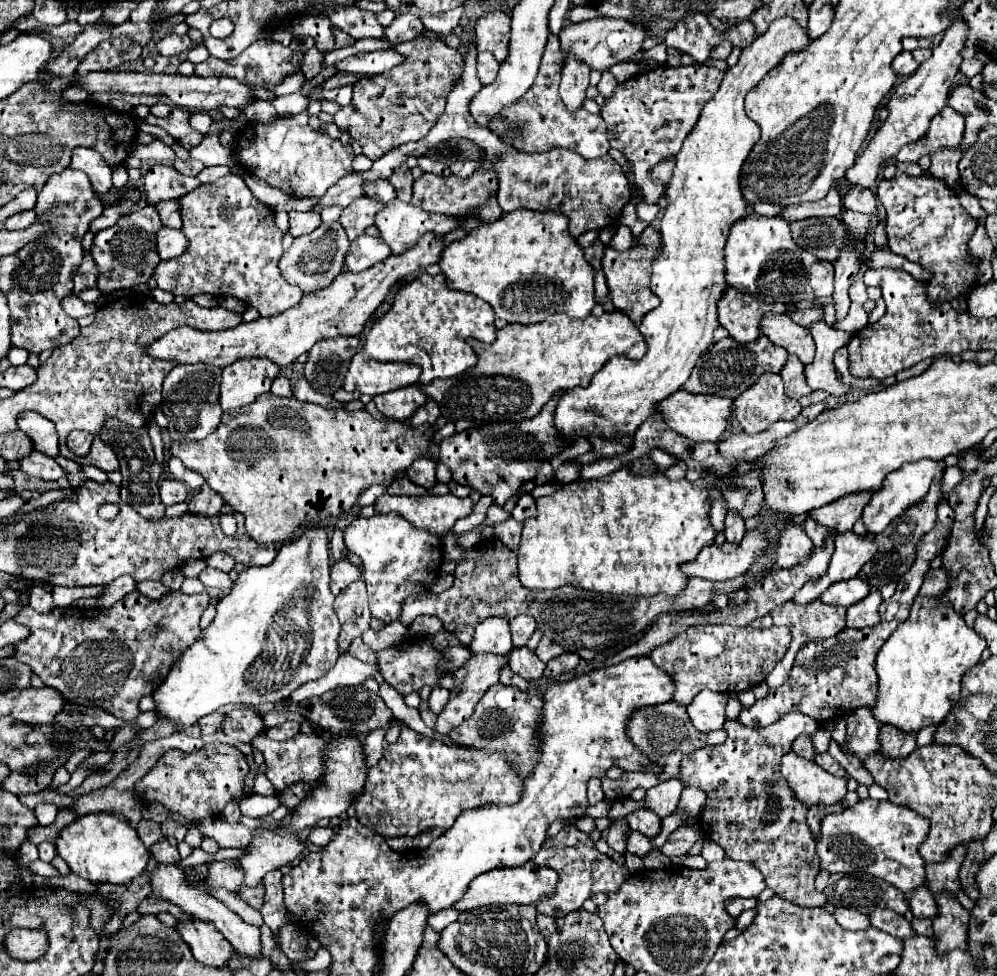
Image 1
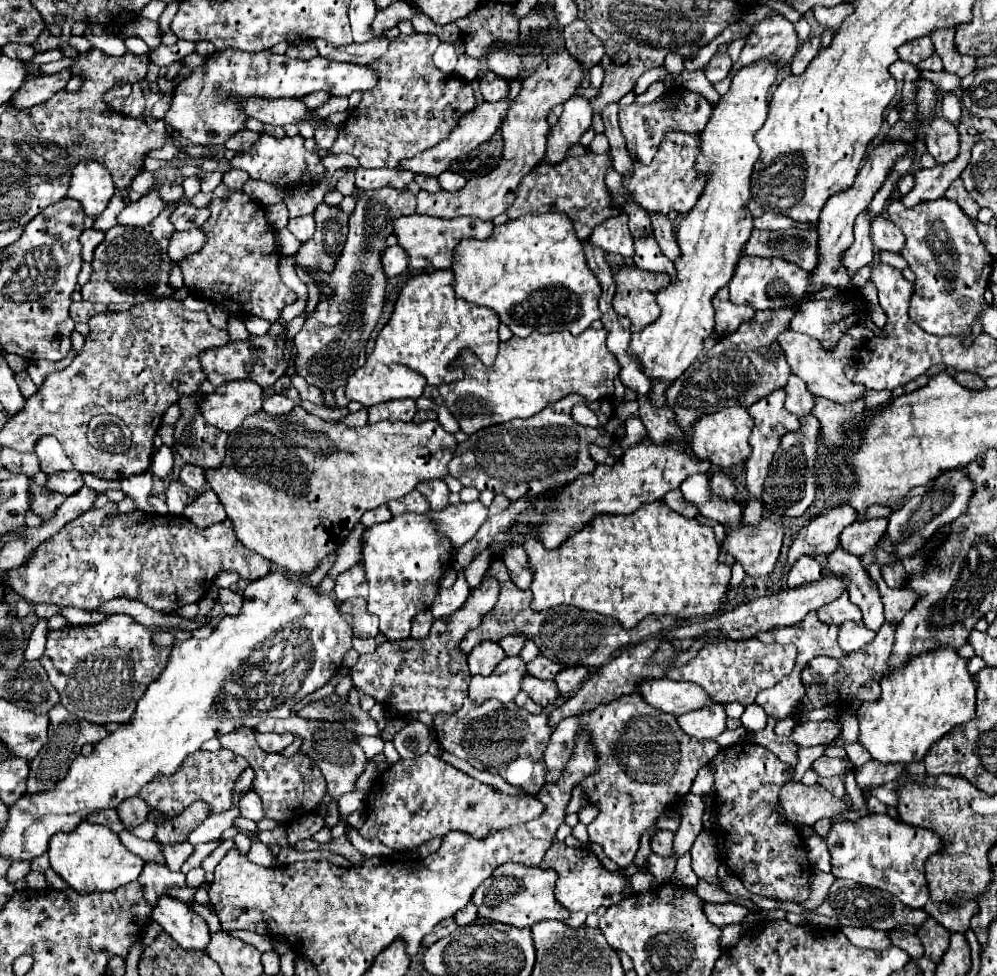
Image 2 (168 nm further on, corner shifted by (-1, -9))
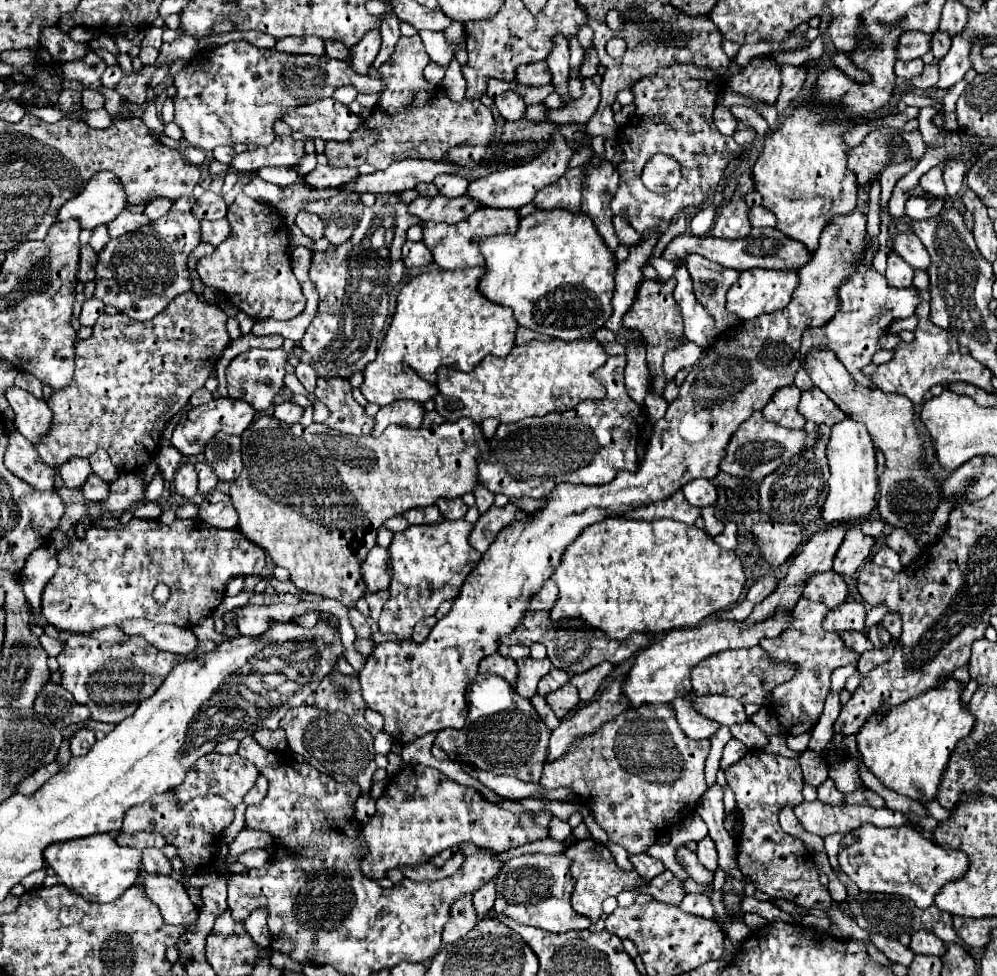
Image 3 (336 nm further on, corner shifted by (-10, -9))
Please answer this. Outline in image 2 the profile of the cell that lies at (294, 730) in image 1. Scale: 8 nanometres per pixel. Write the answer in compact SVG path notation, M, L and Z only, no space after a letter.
M257 732L255 736L257 736L257 744L265 752L281 752L283 748L287 748L293 742L291 734L275 734L275 732L261 734L261 732Z

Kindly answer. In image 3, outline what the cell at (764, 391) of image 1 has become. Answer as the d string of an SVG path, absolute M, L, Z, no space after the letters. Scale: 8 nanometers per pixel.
M784 386L776 390L772 400L764 406L762 416L788 429L802 430L806 420L796 410L798 402L800 402L800 390L796 386Z

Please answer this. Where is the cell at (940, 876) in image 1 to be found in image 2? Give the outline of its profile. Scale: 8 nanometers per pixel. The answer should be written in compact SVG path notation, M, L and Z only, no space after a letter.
M967 900L963 906L949 906L949 904L935 904L927 902L925 912L931 914L945 930L965 934L969 930L971 918L979 912L979 904L975 900Z

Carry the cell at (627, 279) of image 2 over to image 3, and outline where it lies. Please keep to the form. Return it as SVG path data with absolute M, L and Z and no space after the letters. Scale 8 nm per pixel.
M670 278L666 282L662 280L642 280L642 284L638 286L634 304L630 306L630 310L624 314L624 328L630 330L640 330L646 342L646 360L648 360L648 368L652 374L662 376L662 356L680 346L684 342L682 336L682 314L680 314L680 306L676 302L676 298L672 296L676 286L676 280Z

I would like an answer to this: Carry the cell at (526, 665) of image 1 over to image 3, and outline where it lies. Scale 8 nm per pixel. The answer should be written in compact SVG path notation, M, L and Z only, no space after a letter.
M566 682L566 684L560 686L558 690L546 694L546 702L550 704L550 708L554 710L554 714L556 714L558 718L564 718L568 712L572 712L574 708L578 708L580 698L578 698L576 686L572 686L570 682Z

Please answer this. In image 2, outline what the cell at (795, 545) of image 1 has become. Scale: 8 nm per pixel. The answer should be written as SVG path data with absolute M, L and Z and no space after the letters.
M801 556L799 562L791 568L791 572L787 574L787 586L789 588L799 588L803 584L809 584L809 582L817 582L825 576L827 572L823 570L823 566L815 560L815 558L809 558L809 556Z

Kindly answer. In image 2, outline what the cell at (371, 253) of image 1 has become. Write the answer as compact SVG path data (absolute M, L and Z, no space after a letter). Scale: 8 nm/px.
M391 246L391 248L385 250L385 254L383 254L383 270L385 270L387 278L399 276L407 268L409 268L409 258L407 258L407 252L401 246Z

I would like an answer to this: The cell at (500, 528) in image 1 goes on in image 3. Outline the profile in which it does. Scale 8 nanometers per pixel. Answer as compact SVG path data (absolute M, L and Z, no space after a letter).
M548 580L544 582L544 586L538 590L538 594L534 594L530 600L528 600L528 608L530 610L550 610L554 600L558 598L558 586Z

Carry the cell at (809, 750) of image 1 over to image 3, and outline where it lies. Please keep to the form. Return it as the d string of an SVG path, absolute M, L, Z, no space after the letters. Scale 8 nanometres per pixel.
M748 720L748 722L740 722L740 724L730 726L730 732L732 732L732 736L734 736L736 740L744 742L750 750L752 750L752 748L760 750L760 748L766 748L766 746L770 744L768 736L766 736L756 724L752 724L750 720Z

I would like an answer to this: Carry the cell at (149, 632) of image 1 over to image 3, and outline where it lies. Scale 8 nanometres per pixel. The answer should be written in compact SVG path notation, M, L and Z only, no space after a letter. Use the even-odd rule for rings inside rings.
M128 636L126 642L122 642L122 644L116 642L116 644L110 644L110 646L104 644L104 646L88 648L88 646L70 646L70 644L66 644L64 650L60 652L60 656L56 656L56 660L60 664L58 672L62 676L62 686L74 696L76 702L90 708L92 720L118 724L124 718L132 716L136 712L138 704L144 698L150 698L156 692L156 688L166 678L168 670L172 670L178 662L182 662L186 658L186 656L170 654L170 658L166 656L166 658L158 660L158 654L160 654L160 650L150 648L142 636ZM126 672L134 672L134 674L138 672L136 678L142 676L142 682L134 682L134 684L108 682L110 678L120 680Z

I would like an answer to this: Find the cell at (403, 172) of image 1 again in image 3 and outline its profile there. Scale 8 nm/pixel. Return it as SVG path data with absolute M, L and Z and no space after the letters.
M388 194L388 200L376 198L374 206L364 208L364 218L356 226L352 238L344 242L344 246L328 246L324 252L312 256L308 276L320 294L320 304L316 318L300 340L300 346L312 356L312 368L320 378L350 378L354 372L364 370L364 366L376 358L378 336L388 320L388 292L392 292L394 286L402 280L404 262L400 250L406 242L406 230L414 224L420 224L420 218L408 214L408 202L404 202L398 194Z

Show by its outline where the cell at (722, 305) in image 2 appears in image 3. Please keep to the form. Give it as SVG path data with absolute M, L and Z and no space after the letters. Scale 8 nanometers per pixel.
M692 254L690 262L686 258L686 266L694 280L696 298L706 308L706 312L714 318L716 328L726 330L740 324L742 320L730 318L730 312L726 310L726 292L738 280L738 272L728 270L716 262L710 262L698 254Z

